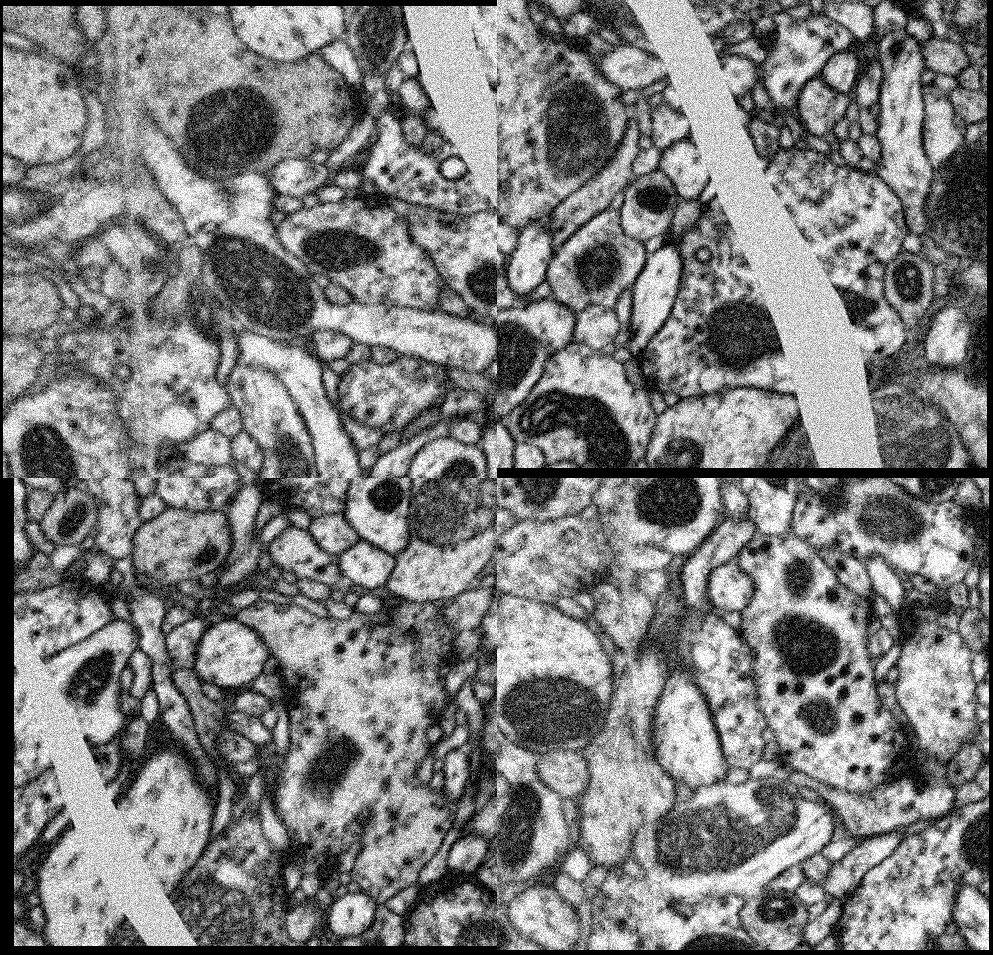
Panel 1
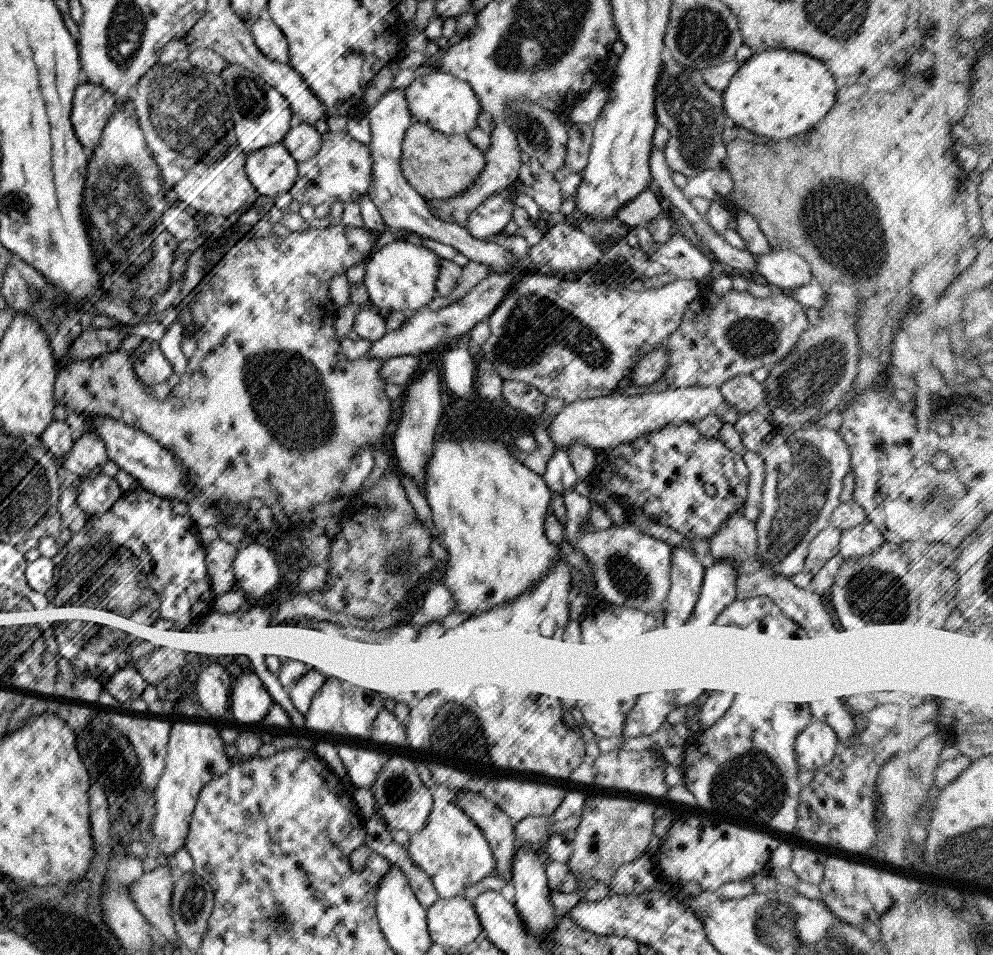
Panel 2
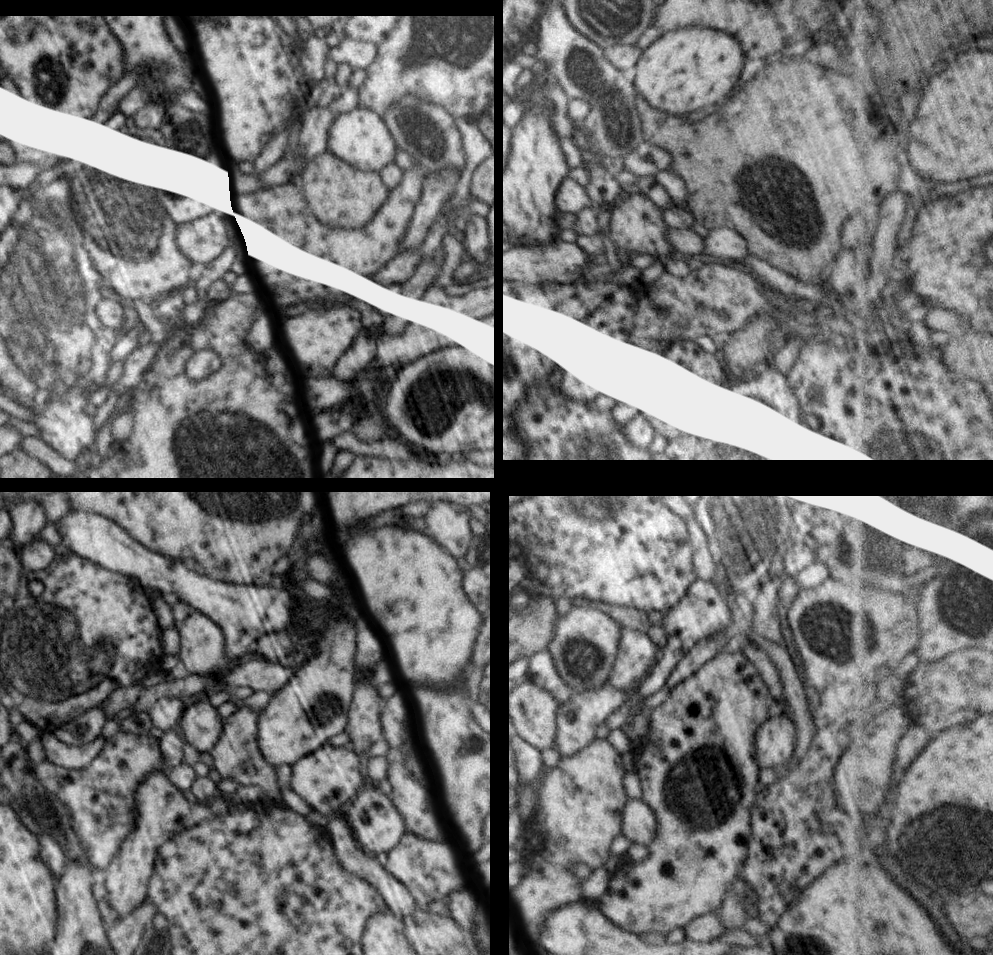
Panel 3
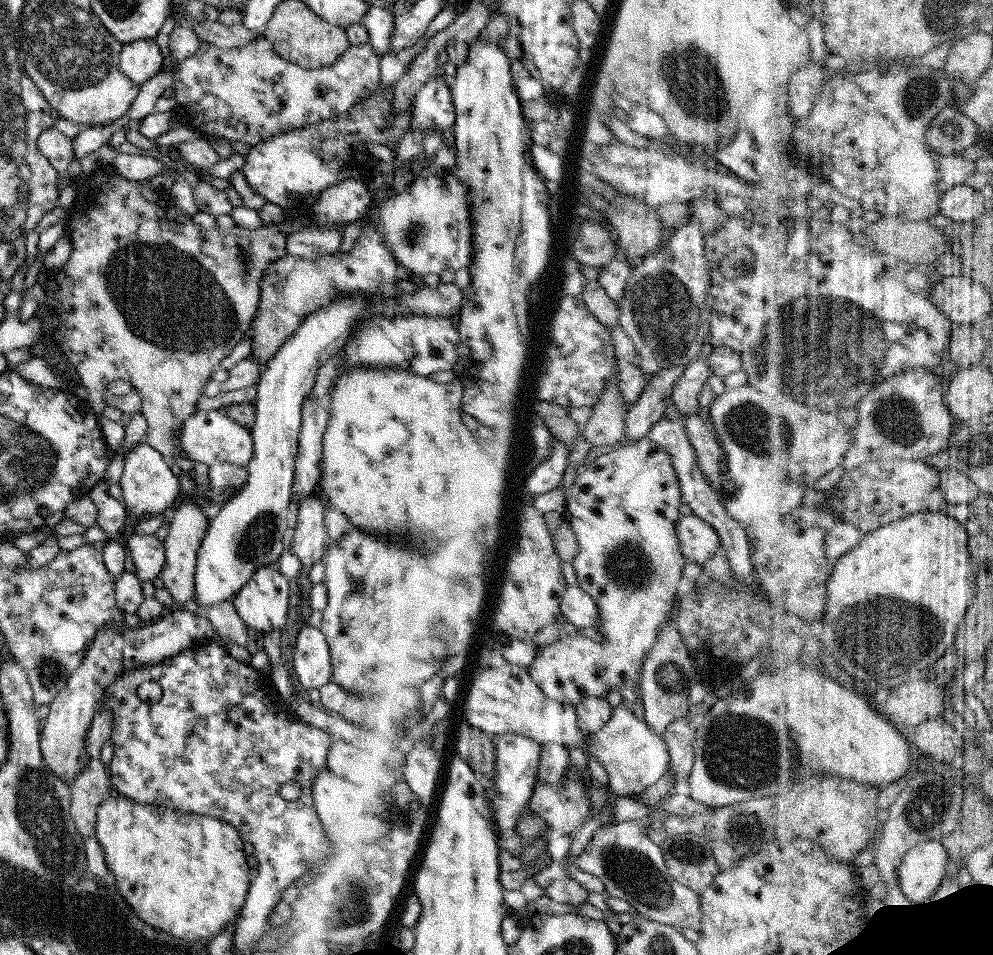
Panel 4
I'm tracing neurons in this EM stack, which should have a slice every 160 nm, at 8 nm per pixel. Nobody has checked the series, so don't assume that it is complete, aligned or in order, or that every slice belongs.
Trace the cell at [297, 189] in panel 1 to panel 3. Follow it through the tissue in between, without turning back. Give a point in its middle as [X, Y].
[724, 242]

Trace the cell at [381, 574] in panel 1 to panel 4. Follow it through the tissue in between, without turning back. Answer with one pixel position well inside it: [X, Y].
[142, 60]

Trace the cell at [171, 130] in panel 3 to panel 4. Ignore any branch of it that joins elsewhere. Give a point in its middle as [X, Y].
[133, 4]

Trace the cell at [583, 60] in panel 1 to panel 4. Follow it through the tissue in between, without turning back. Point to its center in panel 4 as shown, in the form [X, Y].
[390, 604]

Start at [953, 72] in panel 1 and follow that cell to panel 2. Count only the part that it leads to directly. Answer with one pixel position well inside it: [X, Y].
[168, 659]

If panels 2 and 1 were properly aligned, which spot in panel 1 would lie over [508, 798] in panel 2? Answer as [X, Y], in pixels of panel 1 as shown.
[538, 211]

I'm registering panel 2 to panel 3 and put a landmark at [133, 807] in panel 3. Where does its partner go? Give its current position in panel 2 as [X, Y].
[187, 749]

